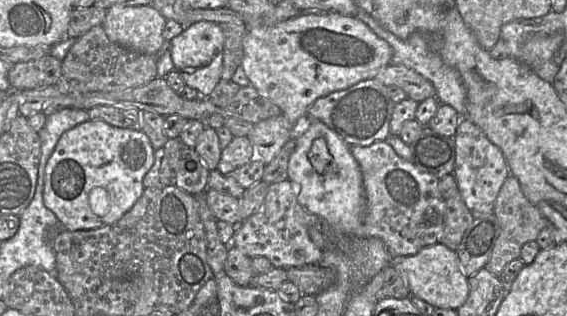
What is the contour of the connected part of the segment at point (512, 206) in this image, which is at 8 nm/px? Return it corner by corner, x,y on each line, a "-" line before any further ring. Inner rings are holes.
509,175
498,193
493,214
499,222
500,234
485,268
499,278
504,267
520,257
523,245
536,241
540,231
547,227
547,220
537,206
528,201
518,179
512,175

